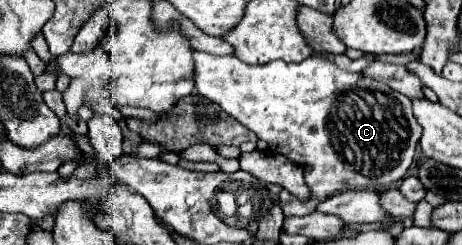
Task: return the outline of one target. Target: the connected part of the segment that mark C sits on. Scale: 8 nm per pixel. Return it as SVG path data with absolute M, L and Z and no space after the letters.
M196 52L194 58L194 88L200 96L216 102L226 114L242 122L260 140L268 142L268 150L284 154L294 164L302 166L304 182L310 190L308 200L300 200L288 190L280 192L280 208L286 216L312 214L320 202L328 196L348 190L348 188L368 188L368 186L388 186L404 178L408 166L414 160L416 146L422 134L420 124L412 114L410 98L394 92L384 82L376 82L362 74L352 74L336 68L326 58L306 58L300 64L288 62L268 62L262 66L250 66L240 62L236 56L214 56Z

